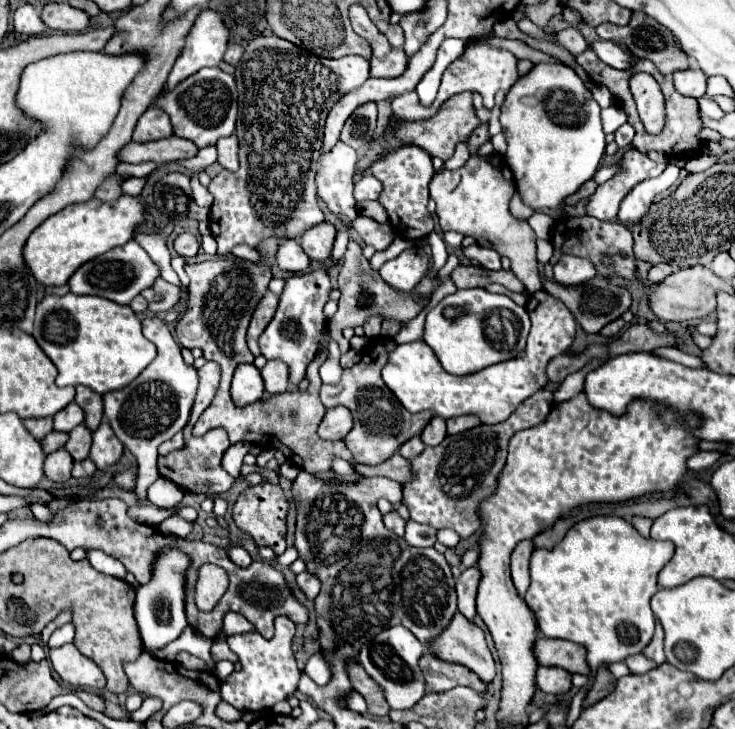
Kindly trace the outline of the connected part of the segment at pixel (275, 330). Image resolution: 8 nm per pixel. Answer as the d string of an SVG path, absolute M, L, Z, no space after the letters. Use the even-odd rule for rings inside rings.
M314 270L308 274L294 274L286 280L284 292L278 302L278 310L266 330L260 336L260 350L264 358L278 358L286 362L290 370L290 382L296 386L304 380L306 366L318 352L318 338L326 326L324 318L324 304L328 302L330 292L330 278L326 270Z

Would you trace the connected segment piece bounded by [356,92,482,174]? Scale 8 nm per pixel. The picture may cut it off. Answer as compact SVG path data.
M462 92L458 96L452 96L450 100L446 100L440 108L440 112L430 118L430 120L424 120L424 122L404 122L402 120L402 126L396 130L396 136L388 140L388 144L384 144L382 140L376 140L372 142L372 146L368 148L368 152L358 160L358 166L356 166L356 174L364 172L366 168L370 168L370 164L384 152L384 148L392 148L396 144L404 144L404 142L414 142L416 146L420 146L422 150L426 150L430 156L438 156L442 160L448 160L452 158L454 150L456 150L456 144L460 142L468 142L470 134L474 132L474 128L478 128L482 124L482 120L476 116L476 110L474 110L474 104L472 104L472 96L474 92Z

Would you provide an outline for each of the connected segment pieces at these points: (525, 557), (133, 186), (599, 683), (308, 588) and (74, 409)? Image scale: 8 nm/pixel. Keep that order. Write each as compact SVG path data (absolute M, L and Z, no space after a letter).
M524 540L520 542L514 552L512 552L512 560L510 560L510 570L512 570L512 580L514 586L518 590L520 596L526 594L528 586L530 586L530 556L534 552L532 540Z
M128 178L122 182L122 194L126 196L138 196L142 192L146 178Z
M600 666L598 674L596 674L596 682L594 682L594 686L590 688L590 692L584 700L584 706L590 706L590 704L602 700L604 696L608 696L614 690L614 684L616 684L616 678L608 672L606 666Z
M308 572L298 574L298 576L296 576L296 584L298 584L300 590L306 594L308 600L314 600L314 598L318 596L318 592L320 592L320 582L318 582L312 574L308 574Z
M72 402L54 416L54 430L72 432L72 428L76 428L78 424L84 424L84 412L76 402Z

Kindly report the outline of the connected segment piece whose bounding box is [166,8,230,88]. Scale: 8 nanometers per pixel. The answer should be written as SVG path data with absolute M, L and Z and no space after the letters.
M206 8L198 14L192 30L186 36L184 50L168 76L166 88L174 88L184 78L192 76L204 66L218 66L228 48L230 30L216 10Z

